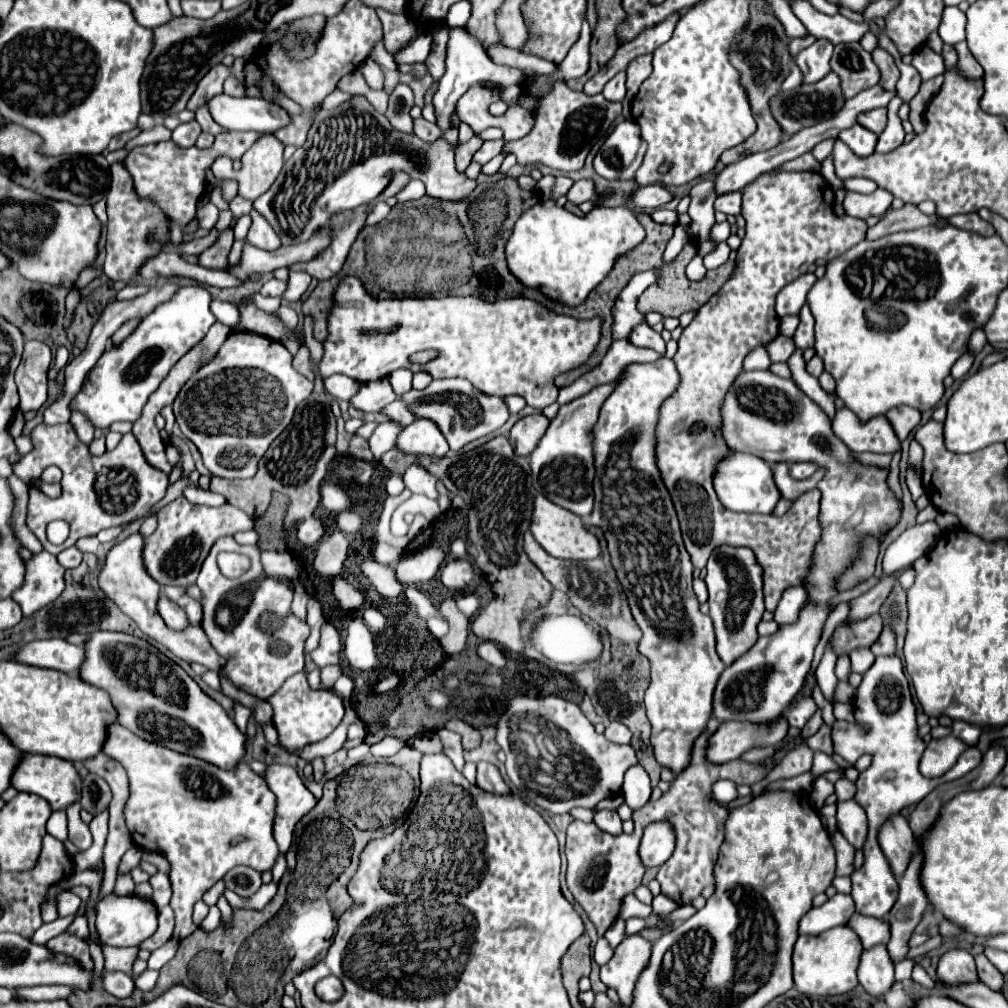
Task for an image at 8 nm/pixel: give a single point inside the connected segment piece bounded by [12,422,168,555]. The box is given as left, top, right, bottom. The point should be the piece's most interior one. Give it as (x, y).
(98, 492)

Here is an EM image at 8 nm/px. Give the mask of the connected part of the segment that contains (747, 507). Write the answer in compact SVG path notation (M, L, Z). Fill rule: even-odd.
M732 452L716 462L712 484L714 484L714 492L718 494L718 500L722 502L722 506L734 512L770 514L776 502L780 500L778 488L772 478L770 464L766 464L764 460L758 460L758 456L750 456L742 452Z

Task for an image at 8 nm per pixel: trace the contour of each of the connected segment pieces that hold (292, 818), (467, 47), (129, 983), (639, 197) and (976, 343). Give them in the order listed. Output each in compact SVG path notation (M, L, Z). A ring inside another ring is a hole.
M268 764L264 780L276 796L274 840L278 844L278 850L286 852L292 842L294 826L300 822L302 816L306 816L316 806L318 800L304 786L304 780L292 766Z
M450 28L450 40L448 40L448 54L446 54L446 74L440 78L438 82L438 92L434 94L434 108L438 112L438 126L440 128L450 128L450 112L454 110L458 98L474 84L490 84L490 86L514 86L514 84L522 84L526 80L526 74L520 72L518 68L510 68L510 66L500 66L494 64L486 50L482 48L482 44L478 44L478 40L474 40L474 36L470 36L468 32L464 32L464 28Z
M104 970L100 982L102 982L104 990L110 992L110 994L114 994L116 998L126 998L134 990L134 980L126 972L110 972L110 970Z
M650 184L650 186L644 186L644 188L636 190L636 194L632 196L632 200L634 200L636 206L648 208L648 210L660 208L660 206L668 204L672 198L674 198L674 194L672 194L664 184Z
M976 328L970 336L970 348L974 350L974 354L978 354L986 344L986 336L984 336L984 330L982 328Z

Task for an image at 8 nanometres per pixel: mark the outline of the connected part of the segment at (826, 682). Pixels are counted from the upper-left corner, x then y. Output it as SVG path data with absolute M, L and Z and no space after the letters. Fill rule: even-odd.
M830 640L826 644L826 650L824 650L824 656L816 668L816 678L818 678L818 684L826 696L826 700L832 702L832 694L834 694L834 688L838 684L838 678L834 674L834 666L836 666L836 654L834 650L830 648Z

